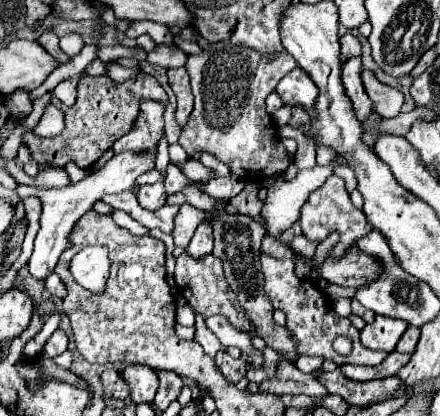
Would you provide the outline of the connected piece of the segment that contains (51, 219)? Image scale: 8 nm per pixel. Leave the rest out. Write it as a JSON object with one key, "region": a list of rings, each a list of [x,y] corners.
{"region":[[[122,152],[120,156],[114,156],[112,160],[108,160],[108,164],[100,170],[96,170],[94,174],[90,174],[88,178],[70,184],[66,188],[58,188],[58,190],[38,190],[34,186],[19,184],[16,192],[21,199],[30,196],[38,196],[42,200],[42,218],[40,218],[40,232],[34,240],[34,252],[28,260],[28,270],[36,280],[44,280],[50,272],[54,272],[54,266],[60,258],[60,254],[64,252],[64,248],[68,248],[68,234],[72,232],[74,224],[92,208],[92,204],[96,200],[100,200],[104,194],[110,192],[124,192],[130,190],[134,180],[144,174],[146,170],[154,168],[154,154],[132,154],[132,152]]]}

